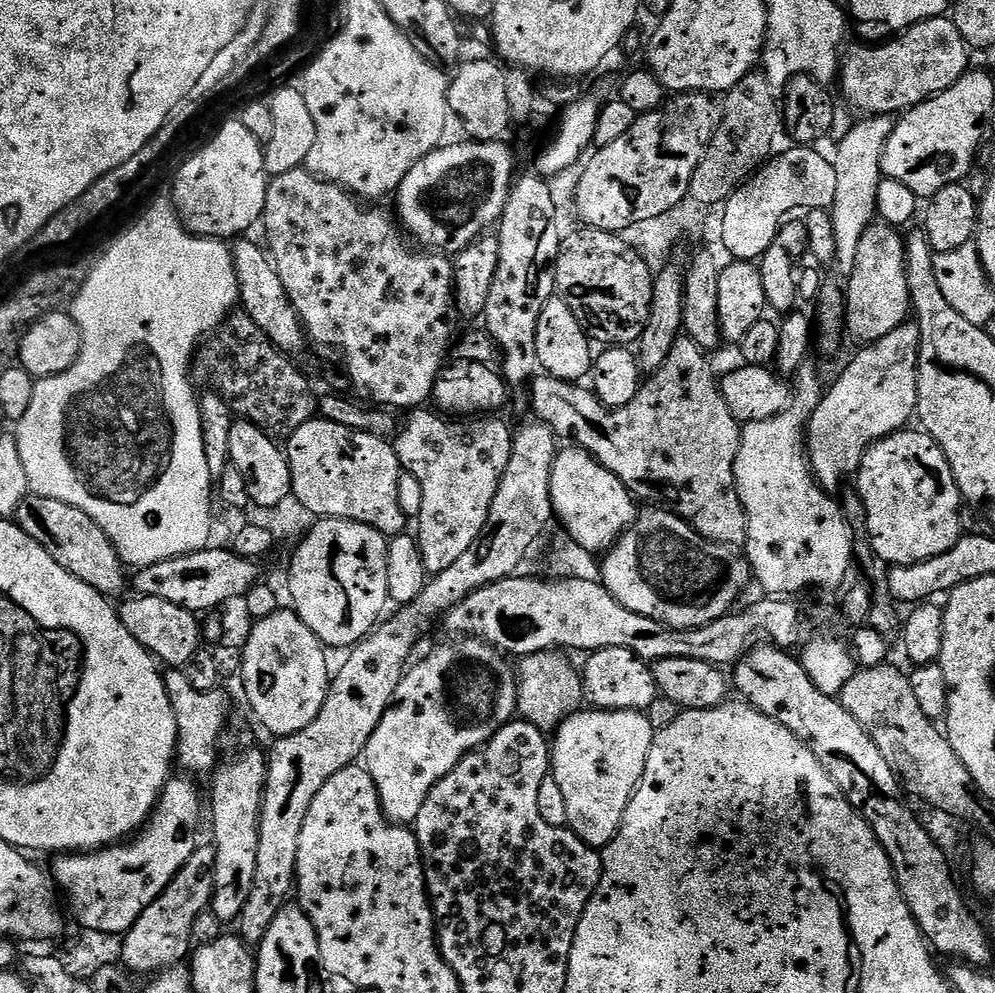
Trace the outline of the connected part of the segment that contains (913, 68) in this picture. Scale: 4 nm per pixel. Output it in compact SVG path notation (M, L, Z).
M947 15L918 22L913 28L906 28L891 38L893 40L888 40L885 44L849 43L843 49L838 69L838 85L840 84L841 90L844 91L845 98L853 104L851 107L861 108L861 113L882 116L903 113L909 108L915 108L923 100L929 100L931 96L950 90L950 86L954 86L958 77L969 71L969 49L962 34L955 28L955 22Z

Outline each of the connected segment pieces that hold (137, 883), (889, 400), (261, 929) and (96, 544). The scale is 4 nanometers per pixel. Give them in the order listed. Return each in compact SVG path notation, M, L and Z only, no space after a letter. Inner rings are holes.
M173 775L160 793L151 816L147 823L135 833L127 842L109 844L106 848L98 848L94 852L74 852L60 854L50 867L50 875L55 887L68 899L72 907L72 916L81 924L80 928L90 931L126 933L132 929L134 922L170 886L170 882L186 866L190 854L194 854L198 847L196 831L200 828L200 792L196 789L195 779L187 775Z
M905 322L890 330L878 342L861 347L860 353L844 368L844 373L833 382L820 398L820 405L812 411L806 425L806 455L816 483L827 493L845 487L844 479L860 468L860 460L874 442L901 431L916 410L916 356L920 353L920 325Z
M531 423L515 429L510 462L506 462L494 502L490 502L486 526L470 550L466 550L450 570L435 573L414 602L403 605L392 617L389 615L377 624L347 653L348 661L337 672L335 669L331 677L328 697L322 710L318 710L318 718L314 718L306 730L281 736L272 749L267 749L268 769L258 830L258 864L254 866L250 898L246 898L246 906L238 921L238 935L245 944L259 945L266 930L270 930L270 922L274 922L280 909L289 903L288 895L293 895L296 877L298 834L302 834L306 810L310 810L314 794L318 794L338 770L353 767L363 757L370 734L374 734L384 711L396 698L396 688L413 659L412 647L420 640L420 628L430 627L435 620L437 623L444 613L474 590L517 575L524 555L540 536L540 520L553 519L548 479L558 437L550 426Z
M28 494L17 506L14 522L27 536L34 538L34 542L38 542L38 546L42 546L42 550L46 550L46 554L50 554L50 558L62 566L62 570L74 574L74 578L86 582L105 598L118 595L124 584L126 588L124 561L112 549L102 529L86 514L82 514L82 510L66 506L66 502L58 502L54 498Z

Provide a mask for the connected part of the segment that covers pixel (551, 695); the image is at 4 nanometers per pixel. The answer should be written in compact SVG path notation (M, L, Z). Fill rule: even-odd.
M560 650L539 652L519 657L515 665L516 711L519 719L533 724L545 734L555 733L560 723L585 703L584 681L581 673Z

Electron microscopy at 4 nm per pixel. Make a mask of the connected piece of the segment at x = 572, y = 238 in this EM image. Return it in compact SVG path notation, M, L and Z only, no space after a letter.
M577 227L561 239L554 267L555 295L570 306L589 341L600 346L635 345L650 314L654 274L620 234Z

